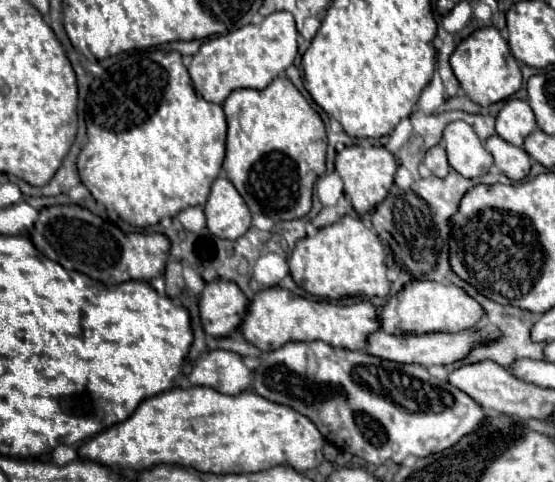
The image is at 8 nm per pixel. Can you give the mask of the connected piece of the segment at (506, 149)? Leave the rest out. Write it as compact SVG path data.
M491 135L491 137L485 141L485 147L487 147L487 151L493 155L495 165L497 165L509 179L521 181L521 179L527 177L529 167L531 167L531 161L529 161L529 155L527 155L521 147L503 141L499 135Z

